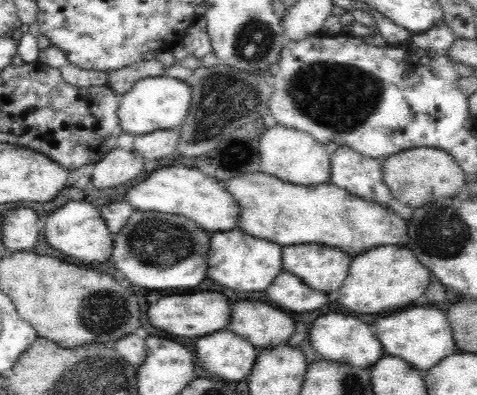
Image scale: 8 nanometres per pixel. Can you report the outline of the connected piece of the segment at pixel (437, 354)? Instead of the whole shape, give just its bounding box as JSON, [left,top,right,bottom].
[371,307,458,372]

